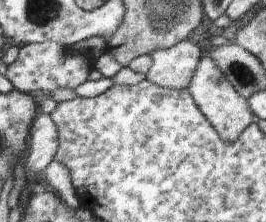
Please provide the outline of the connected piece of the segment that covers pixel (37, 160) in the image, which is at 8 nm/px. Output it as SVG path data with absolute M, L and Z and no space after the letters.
M38 112L30 127L24 169L31 174L42 171L54 160L59 147L55 123L50 114Z

